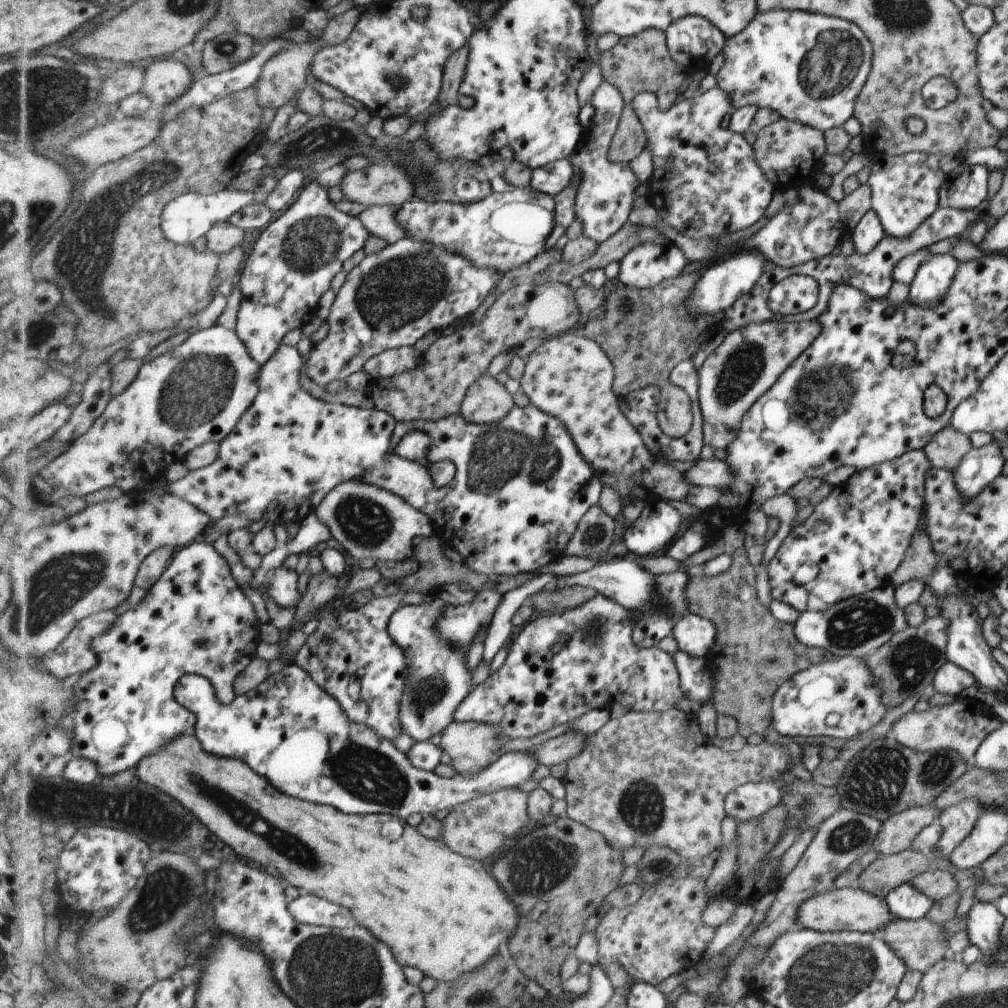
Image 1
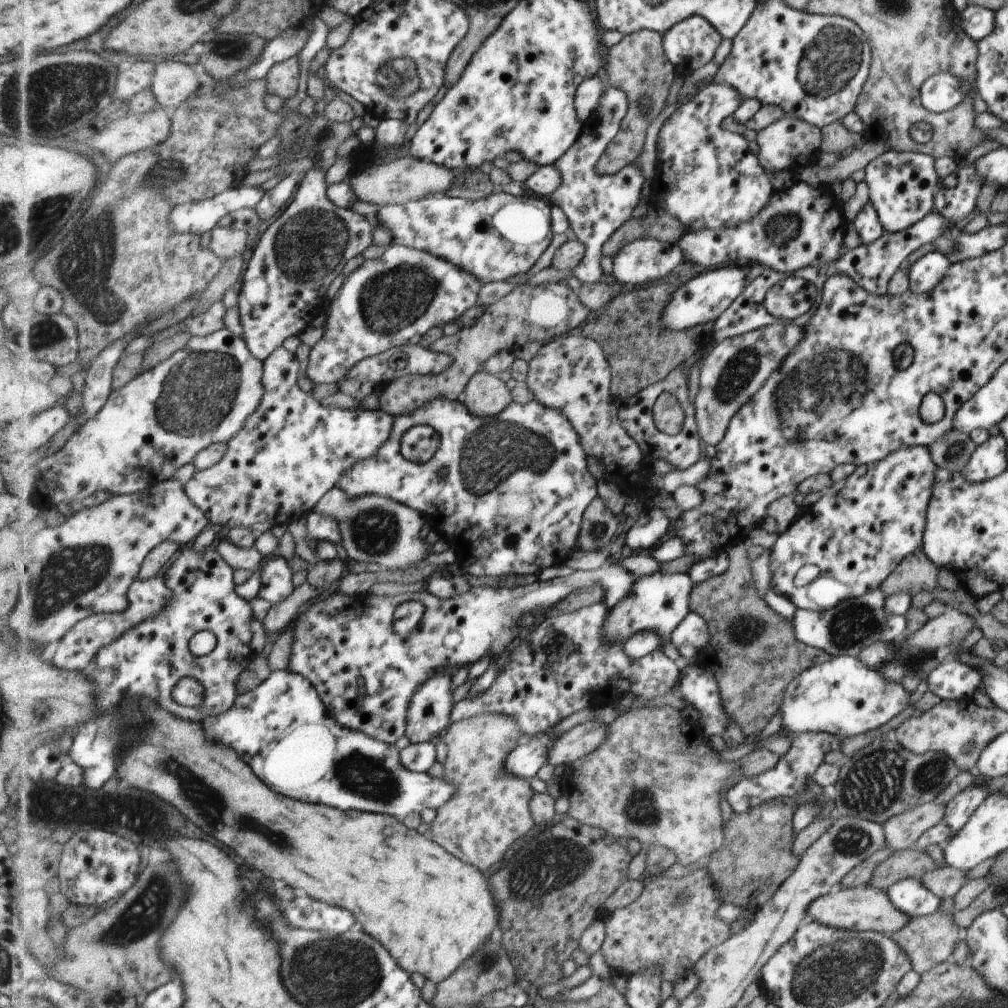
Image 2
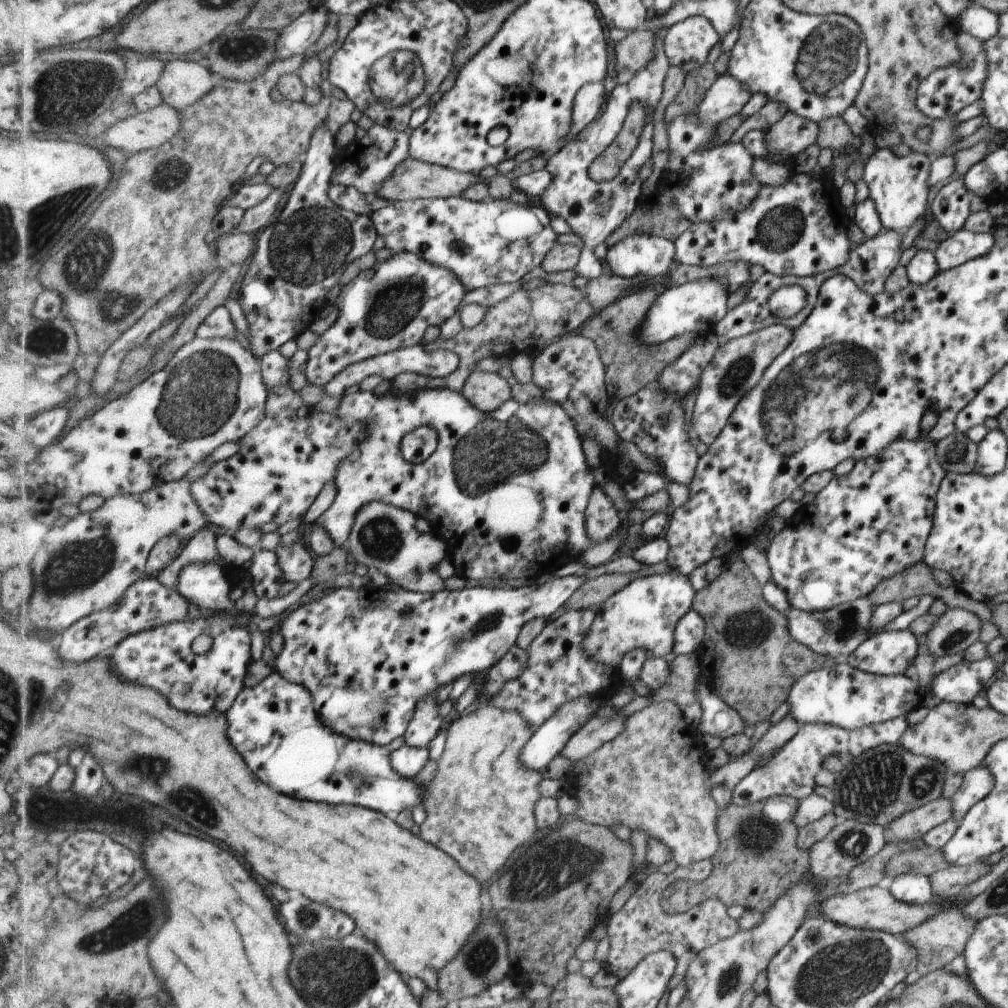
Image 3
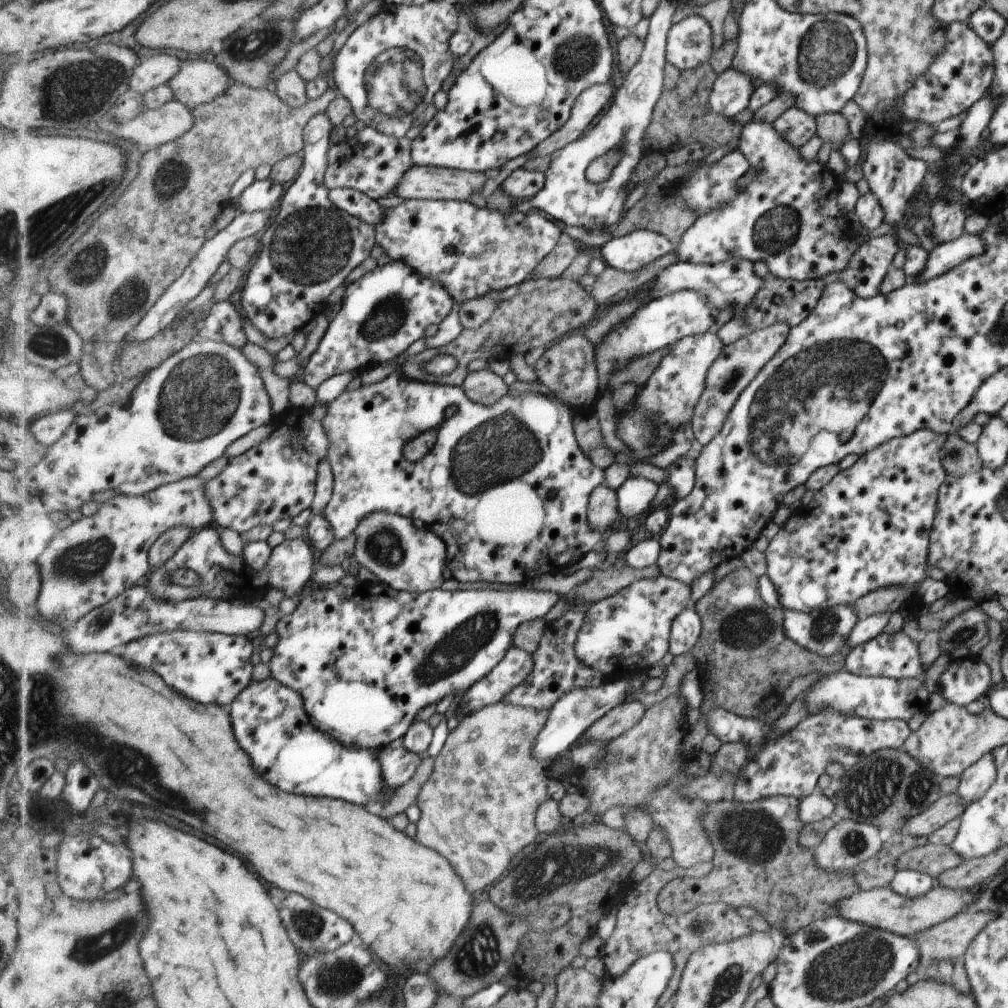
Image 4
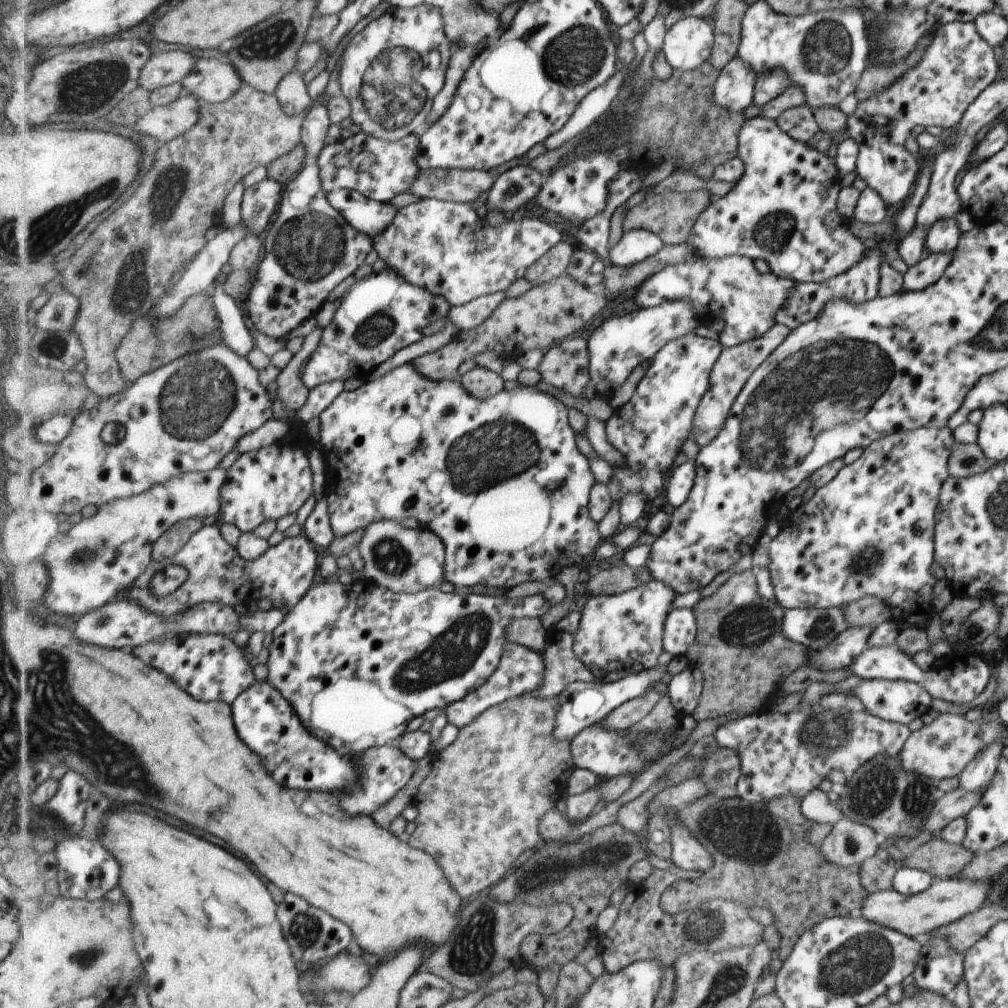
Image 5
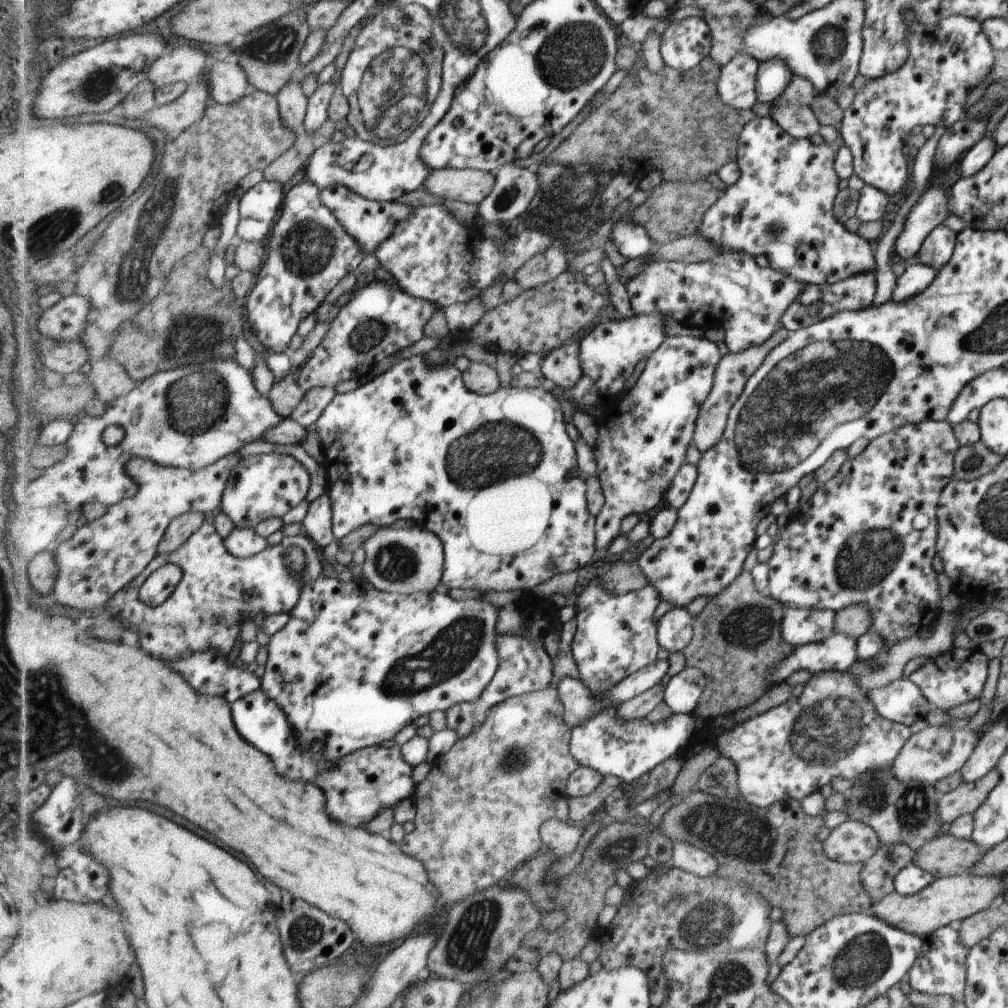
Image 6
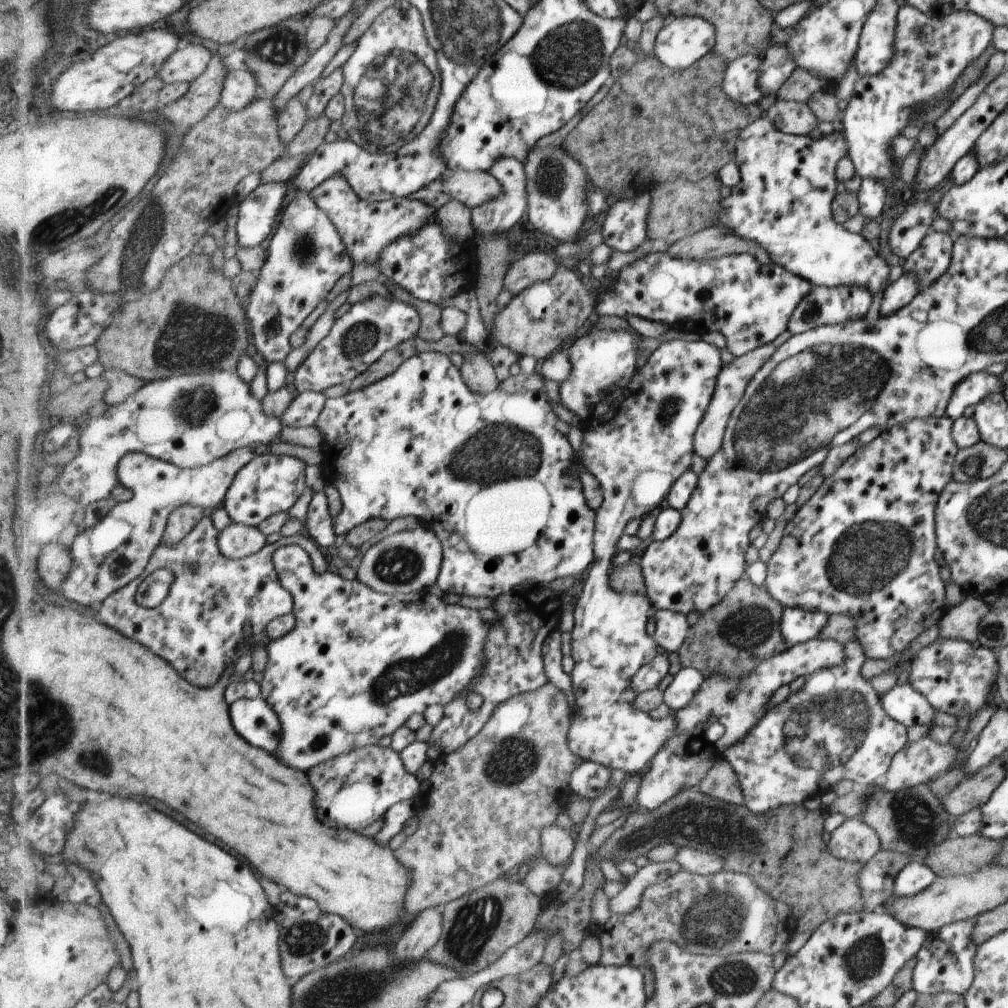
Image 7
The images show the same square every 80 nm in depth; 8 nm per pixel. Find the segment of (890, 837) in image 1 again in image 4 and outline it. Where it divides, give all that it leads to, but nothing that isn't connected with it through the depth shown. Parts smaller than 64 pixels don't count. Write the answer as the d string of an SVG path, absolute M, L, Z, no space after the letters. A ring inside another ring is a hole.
M957 792L943 795L923 812L907 819L901 828L903 834L929 836L952 818L958 817L966 807Z

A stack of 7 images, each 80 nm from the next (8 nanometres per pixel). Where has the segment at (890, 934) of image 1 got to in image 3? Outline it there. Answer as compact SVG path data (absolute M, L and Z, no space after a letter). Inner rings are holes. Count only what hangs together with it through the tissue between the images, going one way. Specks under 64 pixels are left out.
M960 905L951 907L903 934L903 938L915 947L918 959L915 970L920 976L949 964L955 956L961 955L964 951L966 942L972 936L978 920L974 921L966 917L960 910Z

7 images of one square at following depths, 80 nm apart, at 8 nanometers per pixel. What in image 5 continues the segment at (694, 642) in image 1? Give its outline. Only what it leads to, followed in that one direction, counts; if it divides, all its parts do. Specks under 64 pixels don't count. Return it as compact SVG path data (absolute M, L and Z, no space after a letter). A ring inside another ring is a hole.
M673 609L664 628L664 650L674 656L685 654L697 636L698 625L692 609Z

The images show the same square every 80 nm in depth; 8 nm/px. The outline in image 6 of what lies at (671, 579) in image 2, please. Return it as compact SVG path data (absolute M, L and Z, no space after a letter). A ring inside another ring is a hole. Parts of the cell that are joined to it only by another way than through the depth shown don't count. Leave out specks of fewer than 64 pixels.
M596 575L590 579L588 585L580 590L573 602L576 621L578 622L573 652L575 660L578 662L579 680L583 681L595 695L604 695L634 672L658 661L657 654L662 647L658 639L659 620L653 622L653 618L655 618L655 610L662 600L662 596L657 588L651 584L643 589L629 591L624 595L612 594L604 589L599 580L600 577Z

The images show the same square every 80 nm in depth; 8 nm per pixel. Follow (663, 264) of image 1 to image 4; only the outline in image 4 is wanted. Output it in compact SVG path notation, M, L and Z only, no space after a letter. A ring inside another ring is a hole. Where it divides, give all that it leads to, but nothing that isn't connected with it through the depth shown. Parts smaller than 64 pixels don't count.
M639 229L622 237L615 237L600 248L600 258L609 267L620 271L639 272L675 248L662 234L649 229Z

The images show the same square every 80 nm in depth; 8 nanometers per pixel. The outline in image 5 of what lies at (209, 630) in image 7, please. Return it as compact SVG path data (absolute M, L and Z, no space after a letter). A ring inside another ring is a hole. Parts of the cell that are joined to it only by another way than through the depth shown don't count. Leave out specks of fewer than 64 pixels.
M209 524L201 527L175 556L164 561L152 560L125 596L163 620L203 603L223 603L234 609L245 609L244 612L252 616L261 598L270 598L273 608L277 609L297 606L318 581L317 570L319 556L307 534L287 537L281 544L269 547L257 560L245 561L238 550L223 538L221 526ZM169 565L184 566L189 571L188 579L167 598L155 598L150 593L151 579Z

